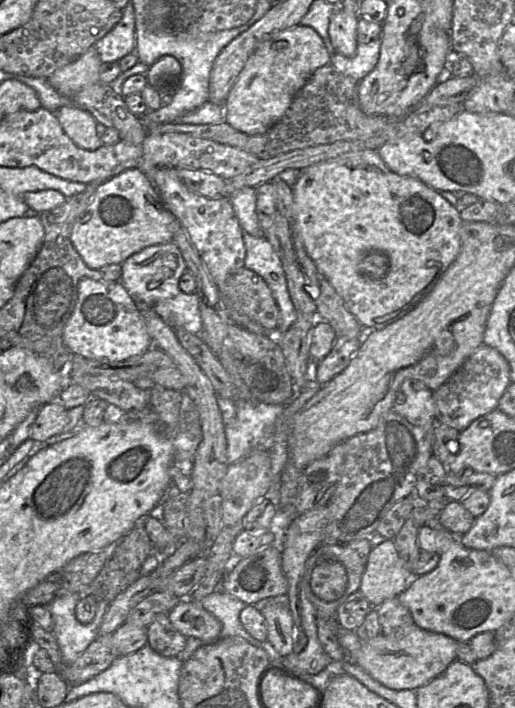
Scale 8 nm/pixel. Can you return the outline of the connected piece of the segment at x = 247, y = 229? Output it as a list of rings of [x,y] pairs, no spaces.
[[[243,187],[232,193],[228,200],[237,216],[243,232],[255,237],[265,236],[256,214],[256,188]]]

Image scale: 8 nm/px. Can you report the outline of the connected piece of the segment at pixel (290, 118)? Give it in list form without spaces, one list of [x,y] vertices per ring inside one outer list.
[[[331,63],[324,65],[314,72],[295,95],[284,115],[267,132],[259,135],[242,133],[226,121],[213,124],[166,123],[145,127],[148,132],[155,134],[188,133],[243,149],[259,159],[266,159],[296,149],[372,137],[386,129],[391,122],[401,119],[365,114],[359,106],[358,84],[358,80],[338,71]]]

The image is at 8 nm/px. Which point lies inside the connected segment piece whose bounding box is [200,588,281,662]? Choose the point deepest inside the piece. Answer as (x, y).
(225, 607)

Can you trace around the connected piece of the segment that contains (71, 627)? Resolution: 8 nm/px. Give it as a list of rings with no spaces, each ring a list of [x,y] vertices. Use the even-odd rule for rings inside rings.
[[[80,593],[57,594],[47,605],[53,619],[53,634],[66,665],[73,664],[100,634],[102,619],[110,605],[100,602],[93,620],[82,624],[75,616],[79,600]]]

